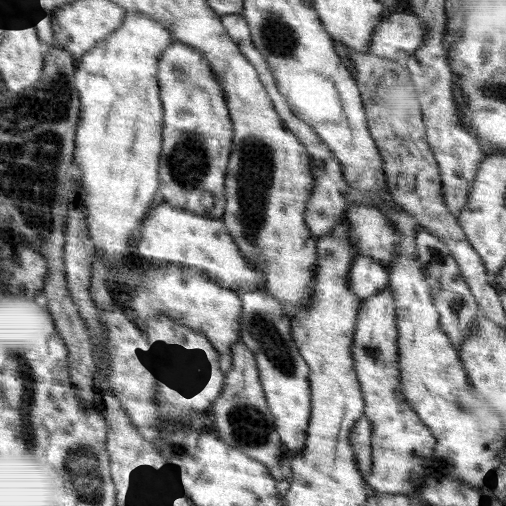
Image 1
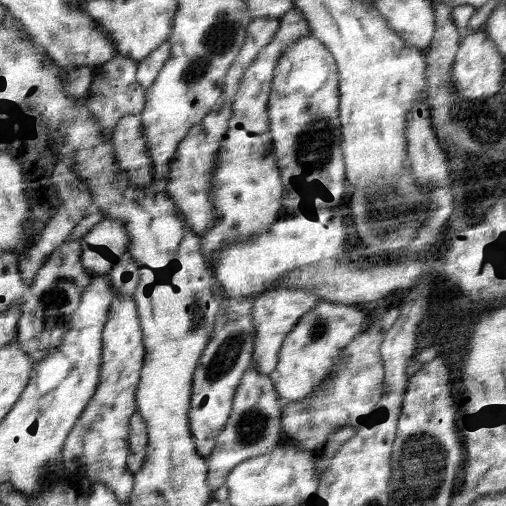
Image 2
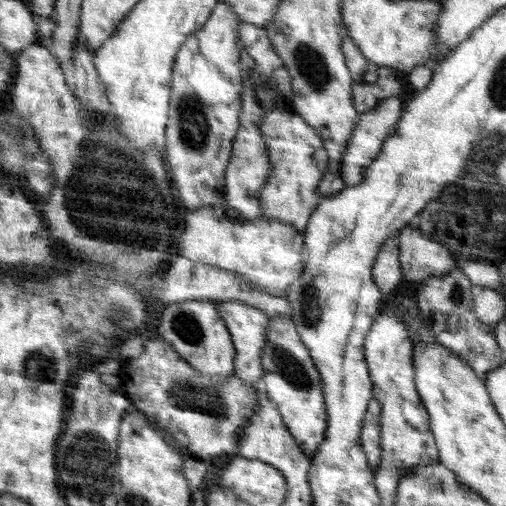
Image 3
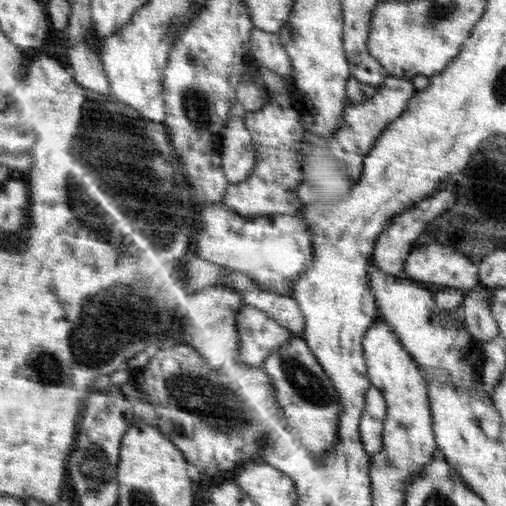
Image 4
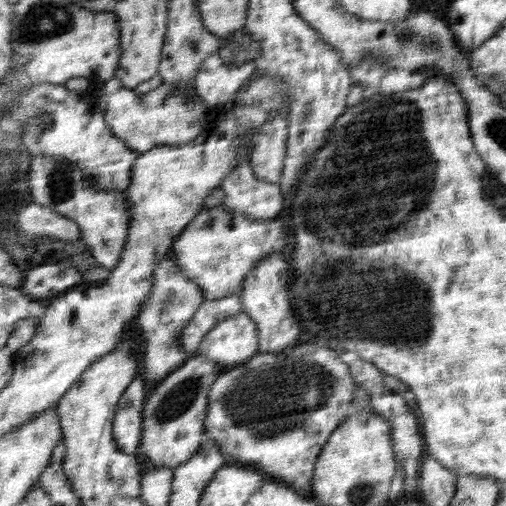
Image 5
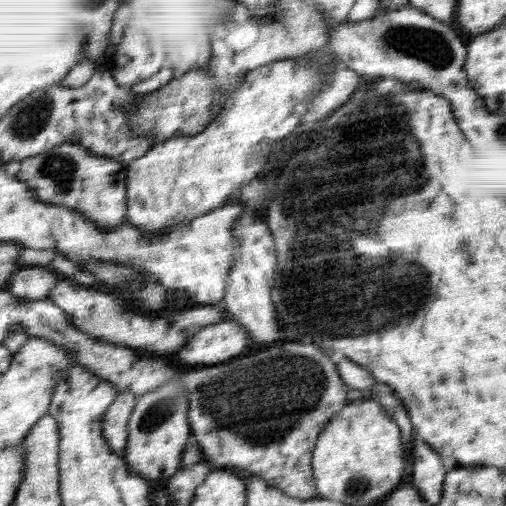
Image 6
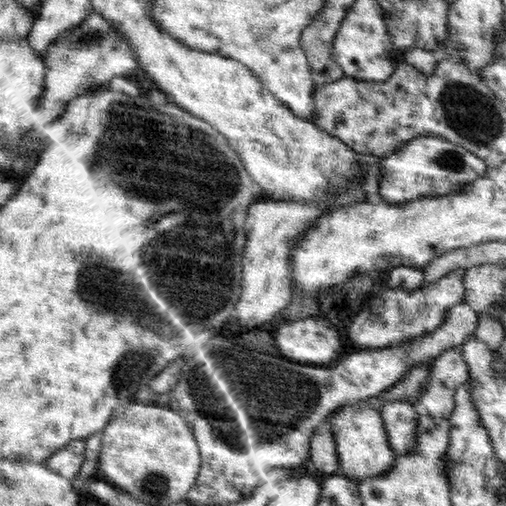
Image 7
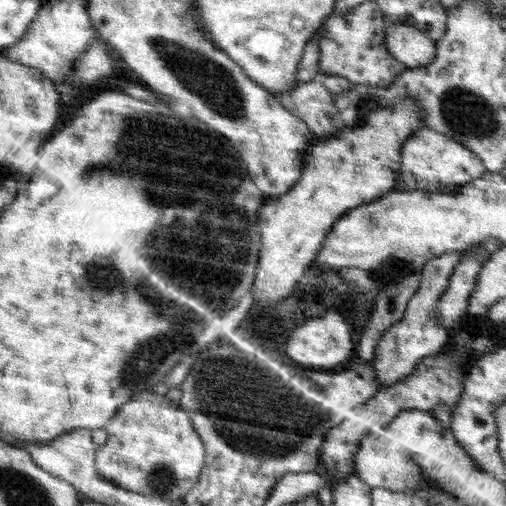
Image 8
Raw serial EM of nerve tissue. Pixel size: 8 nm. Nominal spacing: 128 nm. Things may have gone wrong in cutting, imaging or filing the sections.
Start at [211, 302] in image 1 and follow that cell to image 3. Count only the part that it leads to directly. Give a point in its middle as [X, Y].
[248, 326]

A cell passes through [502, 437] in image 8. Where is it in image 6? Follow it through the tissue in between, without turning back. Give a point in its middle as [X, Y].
[0, 418]

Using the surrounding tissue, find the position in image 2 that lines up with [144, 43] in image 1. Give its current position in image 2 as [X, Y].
[361, 43]

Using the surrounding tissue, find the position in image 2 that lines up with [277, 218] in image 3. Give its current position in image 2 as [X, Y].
[228, 218]

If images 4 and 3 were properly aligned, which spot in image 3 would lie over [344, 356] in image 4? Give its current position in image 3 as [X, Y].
[346, 359]

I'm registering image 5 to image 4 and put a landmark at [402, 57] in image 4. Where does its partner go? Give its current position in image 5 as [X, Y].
[101, 60]

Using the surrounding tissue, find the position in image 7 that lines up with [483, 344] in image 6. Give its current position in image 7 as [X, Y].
[24, 348]

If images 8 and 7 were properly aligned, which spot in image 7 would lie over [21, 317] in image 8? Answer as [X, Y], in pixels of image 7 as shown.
[20, 319]

